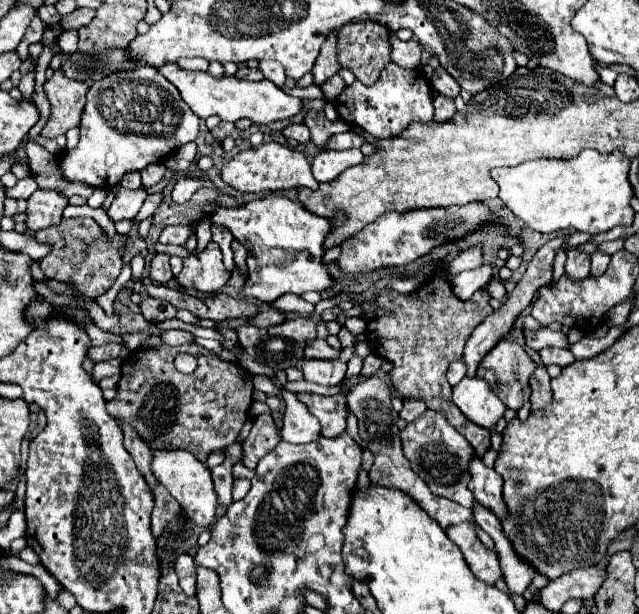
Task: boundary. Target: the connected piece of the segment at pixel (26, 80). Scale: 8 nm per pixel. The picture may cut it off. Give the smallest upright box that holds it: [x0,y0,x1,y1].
[17,73,35,99]

